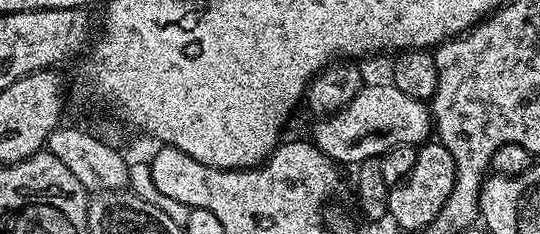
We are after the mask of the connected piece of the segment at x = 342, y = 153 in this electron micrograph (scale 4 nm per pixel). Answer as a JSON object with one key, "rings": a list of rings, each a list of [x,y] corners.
{"rings":[[[392,83],[364,84],[362,91],[345,108],[316,122],[315,130],[309,133],[310,140],[322,153],[329,155],[331,161],[343,167],[358,167],[365,161],[382,158],[393,147],[418,147],[433,133],[430,108],[424,102],[405,95]]]}

